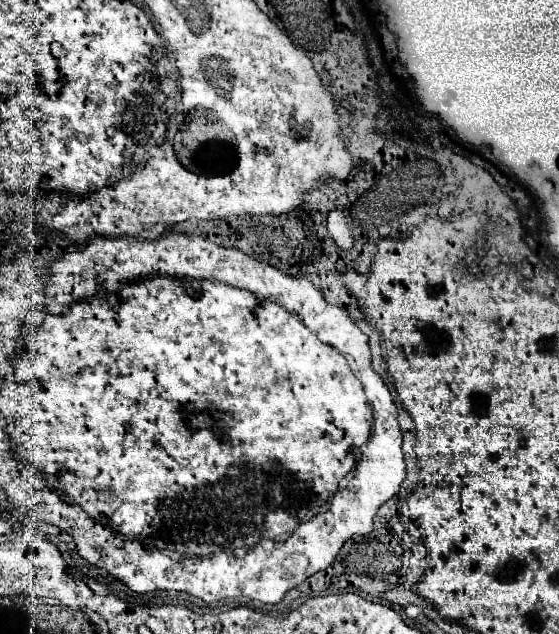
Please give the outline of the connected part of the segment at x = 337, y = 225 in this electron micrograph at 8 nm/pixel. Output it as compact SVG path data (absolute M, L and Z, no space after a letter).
M331 210L329 212L329 216L327 216L327 228L329 228L329 236L335 240L335 244L339 248L345 248L345 250L353 248L355 238L353 238L349 220L347 220L343 210Z

